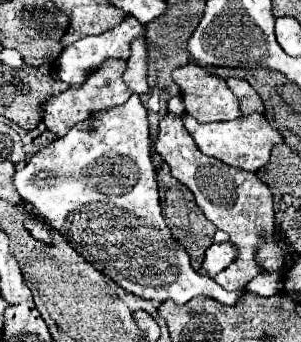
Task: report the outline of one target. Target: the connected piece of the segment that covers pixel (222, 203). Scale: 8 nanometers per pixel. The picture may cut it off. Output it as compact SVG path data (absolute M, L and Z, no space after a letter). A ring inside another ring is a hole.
M163 115L159 121L159 133L153 141L155 153L163 157L169 165L171 175L187 185L195 195L197 205L203 209L205 217L221 231L229 235L229 243L237 249L235 261L225 267L215 281L227 291L245 289L245 285L263 271L263 265L255 259L257 251L275 237L275 213L273 213L273 199L269 187L255 177L255 173L247 173L243 169L227 167L225 163L203 155L191 135L185 131L183 121L179 115ZM211 165L211 167L209 167Z

